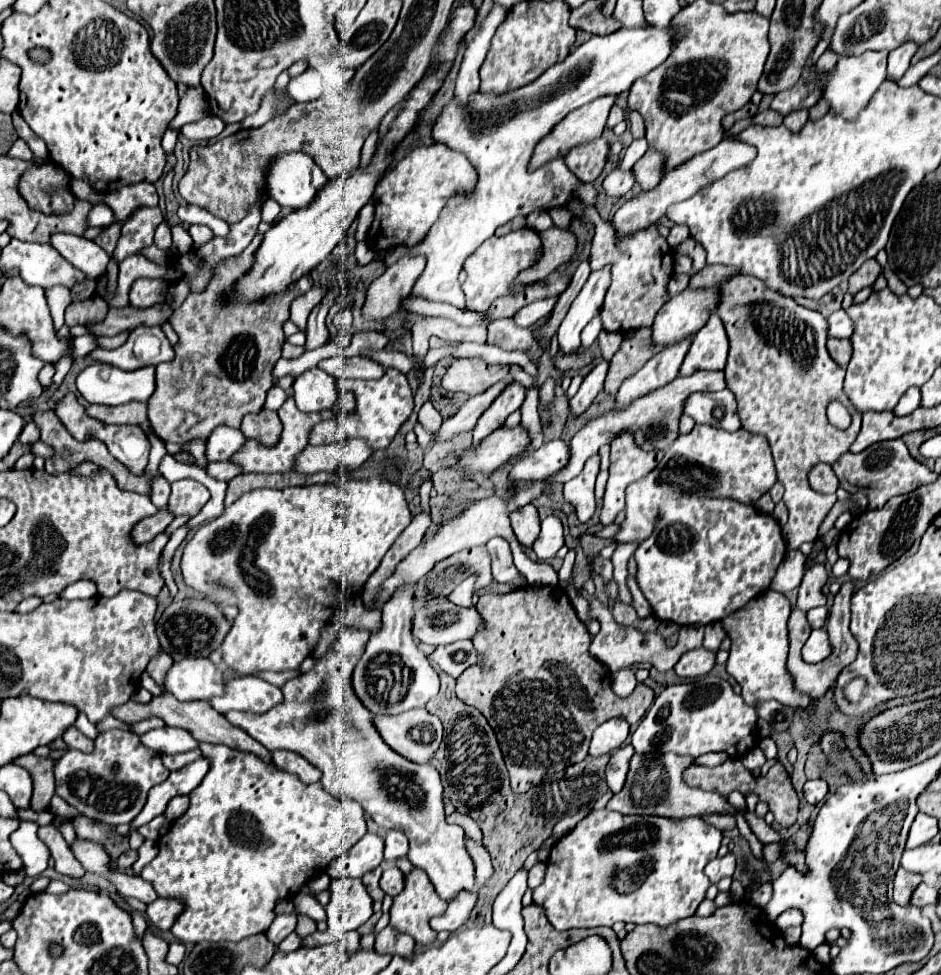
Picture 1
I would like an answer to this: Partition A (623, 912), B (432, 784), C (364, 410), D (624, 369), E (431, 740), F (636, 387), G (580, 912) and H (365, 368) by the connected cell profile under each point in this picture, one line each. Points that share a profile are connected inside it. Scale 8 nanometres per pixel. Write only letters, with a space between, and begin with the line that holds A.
A G
B
C
D
E
F
H

